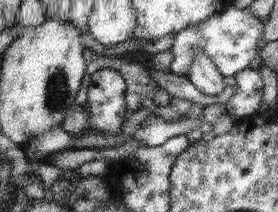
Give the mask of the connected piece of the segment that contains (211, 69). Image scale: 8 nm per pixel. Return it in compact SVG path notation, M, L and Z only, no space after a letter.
M196 54L186 77L206 95L218 95L224 91L225 76L218 71L206 54Z

